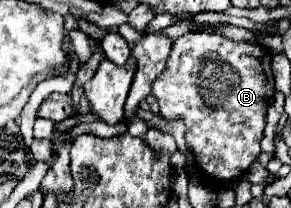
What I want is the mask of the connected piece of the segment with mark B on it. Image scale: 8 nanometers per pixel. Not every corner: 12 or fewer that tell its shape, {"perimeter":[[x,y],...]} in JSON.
{"perimeter":[[188,33],[152,83],[186,143],[243,176],[262,153],[270,53]]}

